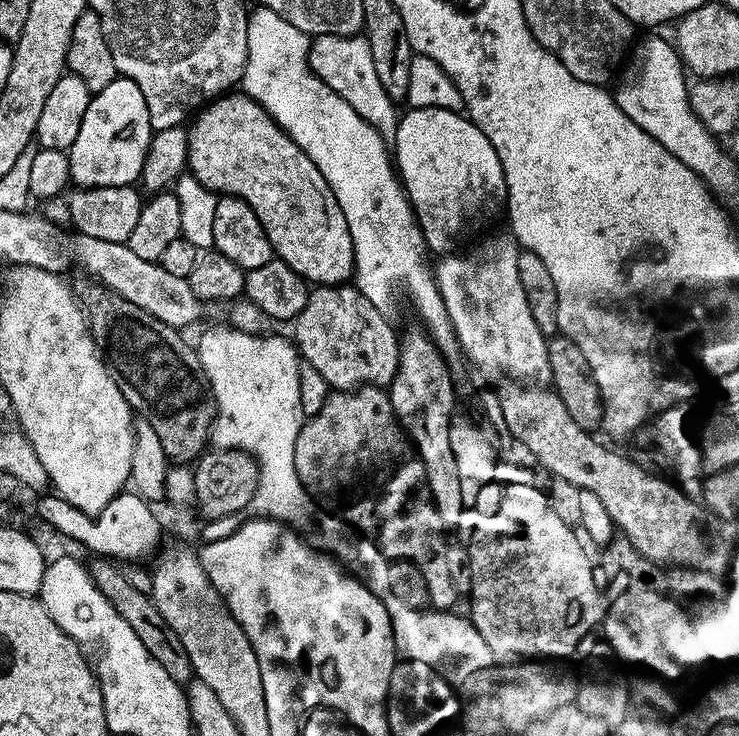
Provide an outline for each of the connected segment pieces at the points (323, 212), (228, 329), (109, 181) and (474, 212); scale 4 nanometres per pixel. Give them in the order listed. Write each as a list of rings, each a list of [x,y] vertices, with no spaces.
[[[240,90],[229,91],[227,94],[221,94],[215,100],[203,105],[195,113],[191,124],[192,128],[189,127],[187,129],[187,171],[200,183],[202,188],[207,188],[209,192],[217,193],[220,196],[237,196],[242,198],[242,202],[246,202],[246,206],[250,206],[250,210],[254,210],[254,214],[258,214],[258,222],[262,222],[262,230],[266,230],[266,238],[270,238],[270,246],[272,247],[275,259],[286,262],[286,266],[290,266],[290,270],[294,270],[302,279],[316,286],[342,284],[353,279],[354,242],[350,238],[350,226],[346,226],[346,214],[342,214],[342,206],[338,206],[338,198],[334,198],[334,190],[330,190],[326,178],[322,178],[318,166],[314,166],[314,162],[310,162],[310,158],[300,149],[298,142],[294,142],[294,138],[290,138],[280,129],[278,122],[274,122],[274,118],[257,100],[245,96],[243,91]]]
[[[228,322],[216,324],[201,334],[198,351],[215,408],[211,447],[237,448],[250,453],[260,471],[250,505],[251,515],[279,520],[296,530],[305,530],[316,520],[311,539],[351,569],[380,599],[382,606],[386,606],[397,653],[405,660],[417,660],[436,668],[438,674],[453,686],[463,685],[467,676],[494,664],[490,646],[486,646],[471,619],[467,615],[459,616],[456,610],[421,610],[406,606],[406,602],[401,602],[394,590],[390,590],[389,559],[376,541],[357,534],[339,515],[327,516],[320,512],[316,516],[317,505],[302,486],[294,466],[294,442],[298,442],[300,428],[306,419],[299,394],[302,357],[291,339],[283,340],[276,335],[246,334]]]
[[[117,78],[110,82],[110,86],[93,95],[86,106],[78,138],[67,149],[71,183],[82,188],[135,185],[144,171],[153,135],[150,110],[146,98],[142,98],[142,90],[132,80]]]
[[[411,108],[400,116],[394,141],[394,167],[416,213],[425,245],[436,254],[448,254],[457,247],[456,235],[464,224],[484,224],[491,216],[501,215],[508,191],[502,162],[486,134],[467,115],[442,108]]]

